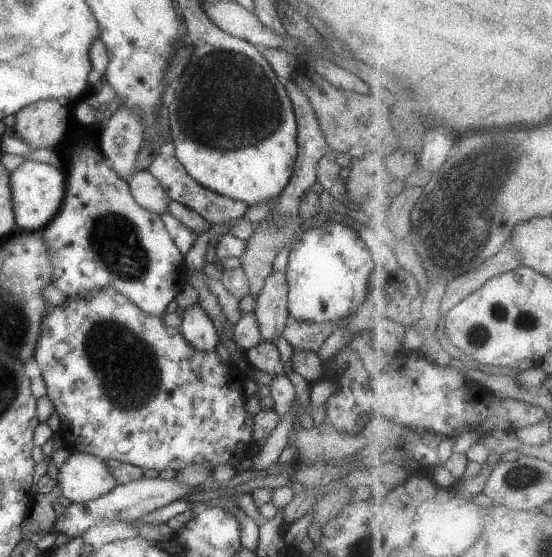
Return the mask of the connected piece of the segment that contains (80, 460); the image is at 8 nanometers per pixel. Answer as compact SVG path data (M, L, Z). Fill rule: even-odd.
M72 451L58 469L57 485L71 503L86 503L114 489L118 483L105 460L98 456Z

